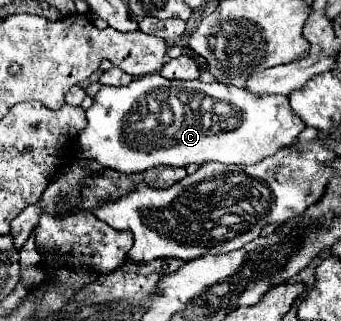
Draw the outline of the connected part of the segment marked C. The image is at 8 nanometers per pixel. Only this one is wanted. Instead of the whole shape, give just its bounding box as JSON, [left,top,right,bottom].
[78,74,306,174]

